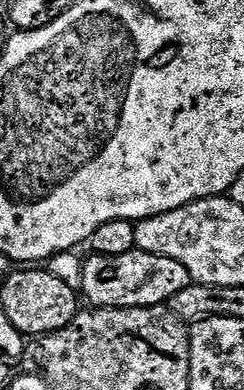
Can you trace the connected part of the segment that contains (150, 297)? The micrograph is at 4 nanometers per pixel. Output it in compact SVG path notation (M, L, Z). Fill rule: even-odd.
M134 251L102 256L92 254L84 268L84 292L89 305L97 308L142 308L164 306L193 284L191 274L182 262L156 256L152 252Z

